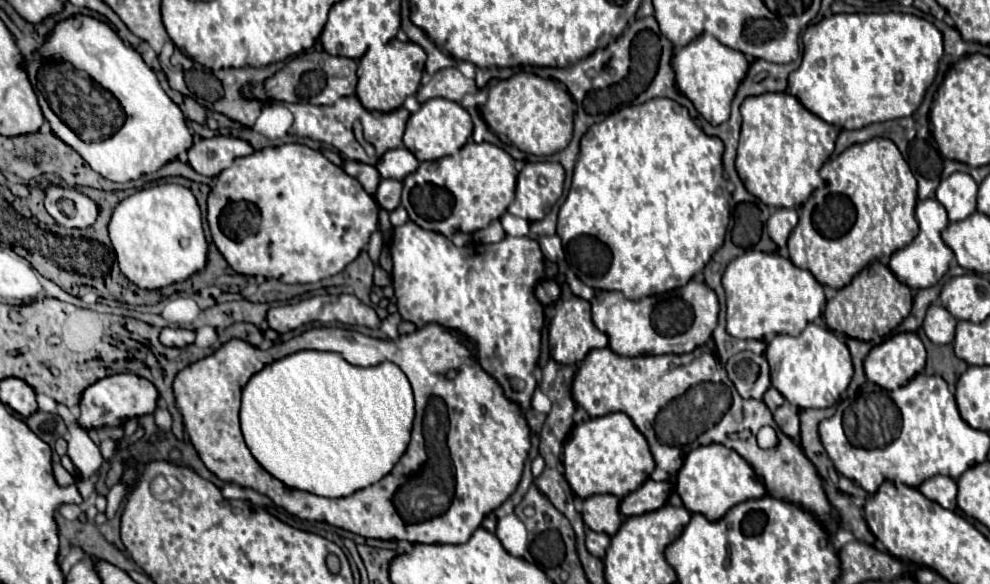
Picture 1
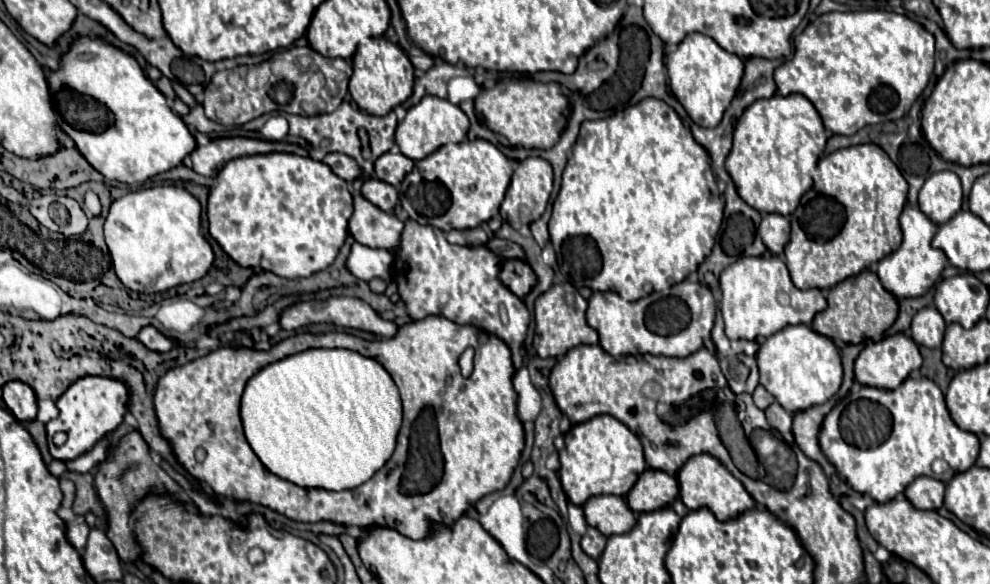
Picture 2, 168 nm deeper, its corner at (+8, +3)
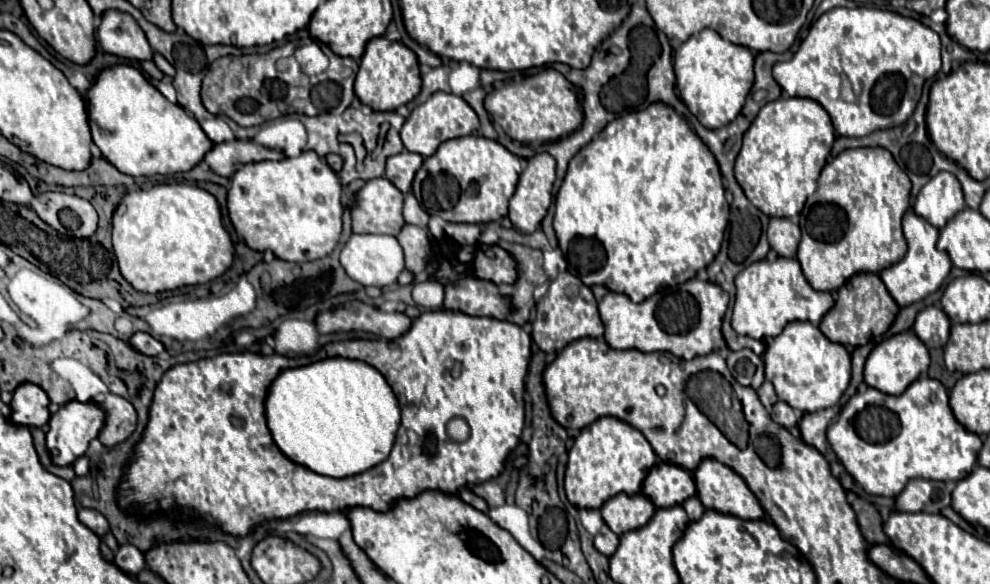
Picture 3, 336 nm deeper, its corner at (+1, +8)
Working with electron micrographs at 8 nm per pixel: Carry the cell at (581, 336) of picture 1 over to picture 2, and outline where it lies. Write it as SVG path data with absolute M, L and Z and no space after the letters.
M554 284L548 292L538 296L534 304L534 348L542 358L562 358L570 348L578 344L598 344L598 332L586 322L586 300L572 284Z

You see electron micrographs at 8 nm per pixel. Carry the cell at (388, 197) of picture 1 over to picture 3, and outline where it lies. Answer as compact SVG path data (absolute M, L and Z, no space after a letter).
M385 177L369 179L365 187L357 193L357 207L351 209L353 233L387 233L397 235L405 225L401 209L403 209L403 193Z

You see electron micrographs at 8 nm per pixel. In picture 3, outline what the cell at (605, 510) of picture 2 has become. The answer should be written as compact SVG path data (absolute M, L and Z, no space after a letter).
M619 493L607 499L601 507L603 521L617 535L643 527L653 517L653 513L655 513L655 505L643 493L637 495Z

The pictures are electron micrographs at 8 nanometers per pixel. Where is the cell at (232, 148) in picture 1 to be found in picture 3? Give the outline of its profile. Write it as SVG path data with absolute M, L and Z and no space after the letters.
M227 141L227 143L219 143L213 145L213 149L205 155L207 165L211 167L211 171L215 171L221 177L231 177L241 165L251 163L251 161L279 161L285 155L277 149L269 149L263 145L257 145L253 141Z

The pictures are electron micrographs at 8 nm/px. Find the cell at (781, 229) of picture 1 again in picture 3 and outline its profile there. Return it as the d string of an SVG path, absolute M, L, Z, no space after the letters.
M771 217L767 227L767 239L771 243L771 249L775 249L781 257L795 257L801 239L801 229L791 219Z

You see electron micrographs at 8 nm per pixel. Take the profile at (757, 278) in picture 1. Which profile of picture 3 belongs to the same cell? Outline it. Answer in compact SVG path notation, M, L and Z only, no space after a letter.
M777 257L775 261L753 261L753 265L745 267L735 277L735 287L737 295L731 325L739 335L747 335L753 339L777 337L791 321L809 321L813 325L819 325L821 317L833 307L833 297L827 291L811 289L801 273L799 261L793 257Z

